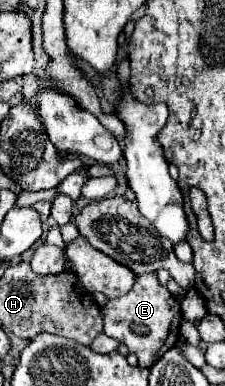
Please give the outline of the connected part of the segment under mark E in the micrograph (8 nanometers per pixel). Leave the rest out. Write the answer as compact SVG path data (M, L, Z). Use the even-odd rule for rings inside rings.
M141 274L135 278L133 288L115 300L109 300L103 312L105 334L125 344L129 352L137 354L139 366L151 368L155 360L159 360L169 348L173 348L179 340L179 324L181 324L181 306L179 300L173 298L165 286L159 284L155 274Z

